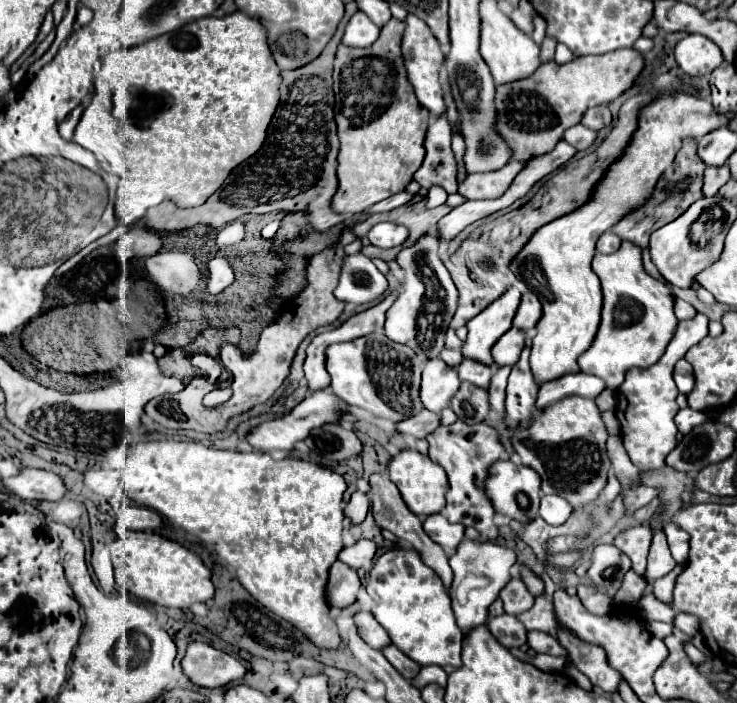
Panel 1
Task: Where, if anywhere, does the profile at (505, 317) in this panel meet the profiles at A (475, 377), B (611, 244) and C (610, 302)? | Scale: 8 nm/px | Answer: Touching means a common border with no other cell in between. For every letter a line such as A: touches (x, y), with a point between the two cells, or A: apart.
A: touches (479, 362)
B: apart
C: apart

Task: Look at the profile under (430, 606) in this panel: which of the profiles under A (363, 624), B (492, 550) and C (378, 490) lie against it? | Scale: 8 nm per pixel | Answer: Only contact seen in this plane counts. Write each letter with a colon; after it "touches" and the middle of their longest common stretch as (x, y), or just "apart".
A: touches (380, 625)
B: touches (453, 613)
C: touches (428, 566)

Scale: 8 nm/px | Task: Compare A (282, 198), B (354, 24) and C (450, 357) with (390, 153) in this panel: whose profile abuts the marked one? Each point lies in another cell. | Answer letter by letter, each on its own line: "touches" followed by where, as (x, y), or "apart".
A: touches (337, 134)
B: touches (363, 47)
C: apart

